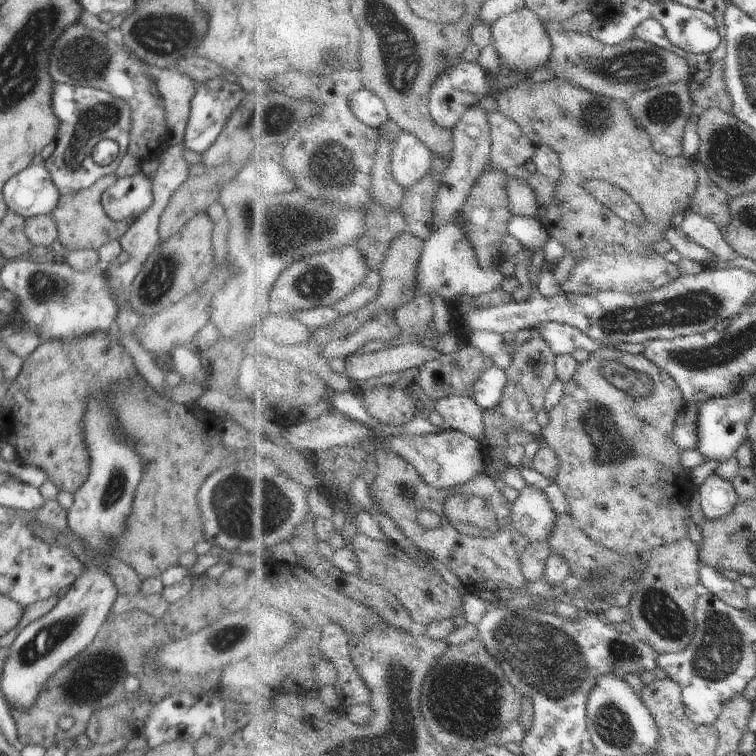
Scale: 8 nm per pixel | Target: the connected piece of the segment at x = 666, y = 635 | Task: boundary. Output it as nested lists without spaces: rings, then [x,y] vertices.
[[[685,538],[656,548],[650,559],[650,568],[633,593],[630,616],[634,635],[640,642],[650,644],[659,654],[684,652],[690,648],[696,634],[696,602],[699,581],[699,549],[696,541]]]

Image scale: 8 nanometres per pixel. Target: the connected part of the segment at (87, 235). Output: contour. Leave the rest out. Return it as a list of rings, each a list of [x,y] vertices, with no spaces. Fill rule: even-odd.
[[[115,173],[108,174],[96,180],[90,188],[70,195],[61,195],[58,206],[51,212],[59,232],[57,242],[60,242],[71,251],[77,250],[79,253],[82,253],[91,248],[97,250],[108,241],[119,240],[122,234],[124,234],[124,230],[120,230],[122,226],[118,222],[110,220],[111,218],[106,214],[102,202],[100,202],[104,190],[108,190],[117,179]]]

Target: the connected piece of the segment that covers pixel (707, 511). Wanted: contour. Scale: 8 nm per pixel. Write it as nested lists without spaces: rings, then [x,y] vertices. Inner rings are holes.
[[[716,472],[705,479],[698,491],[705,520],[716,520],[730,514],[740,502],[732,481]]]

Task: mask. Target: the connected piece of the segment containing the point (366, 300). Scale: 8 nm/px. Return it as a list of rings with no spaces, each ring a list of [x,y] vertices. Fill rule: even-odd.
[[[381,270],[372,271],[370,276],[364,280],[364,284],[350,296],[346,296],[335,308],[341,315],[347,317],[374,302],[382,292],[382,288],[384,288],[384,276]]]

